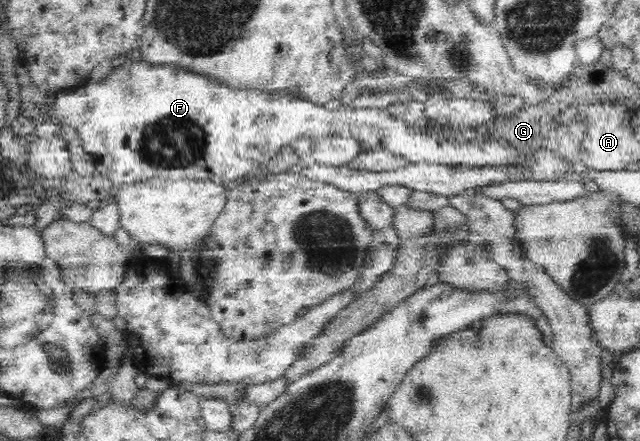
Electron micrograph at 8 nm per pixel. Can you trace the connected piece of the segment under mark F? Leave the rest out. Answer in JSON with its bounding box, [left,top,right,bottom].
[19,58,520,187]

